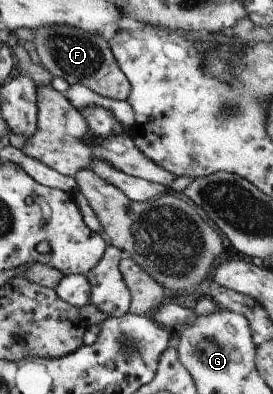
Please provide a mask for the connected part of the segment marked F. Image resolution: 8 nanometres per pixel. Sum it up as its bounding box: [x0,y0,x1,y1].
[32,26,131,101]

